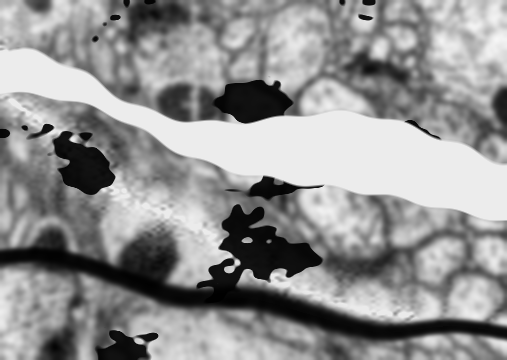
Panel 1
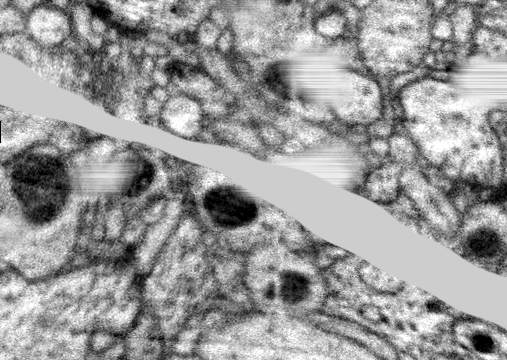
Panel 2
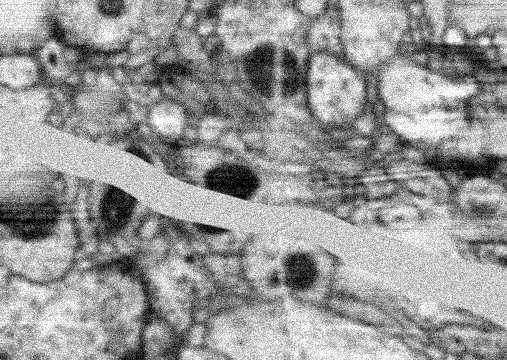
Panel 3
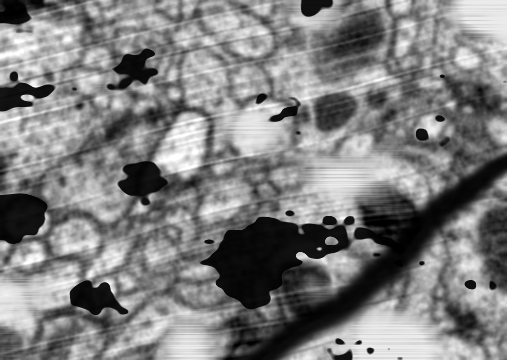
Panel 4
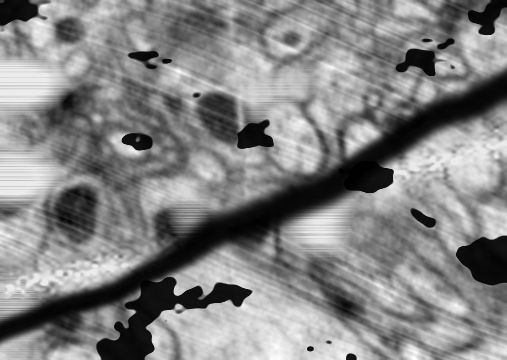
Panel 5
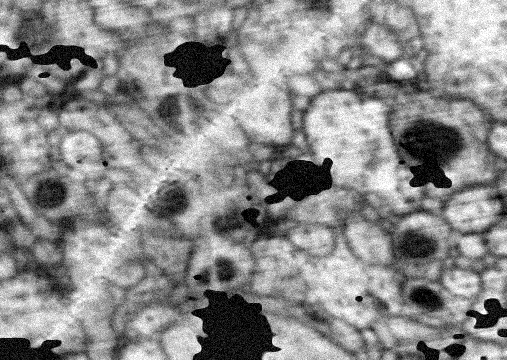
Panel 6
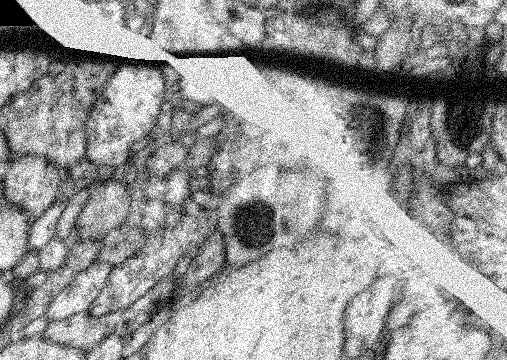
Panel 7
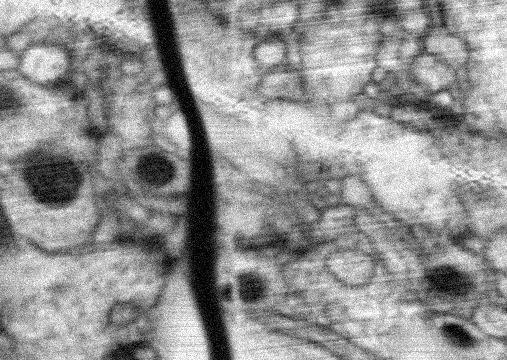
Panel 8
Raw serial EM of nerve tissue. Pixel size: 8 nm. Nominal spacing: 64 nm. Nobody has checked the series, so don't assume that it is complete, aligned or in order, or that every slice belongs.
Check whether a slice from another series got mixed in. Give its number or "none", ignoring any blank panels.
none

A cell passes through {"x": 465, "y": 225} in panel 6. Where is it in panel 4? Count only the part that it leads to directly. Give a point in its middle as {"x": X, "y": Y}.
{"x": 77, "y": 237}

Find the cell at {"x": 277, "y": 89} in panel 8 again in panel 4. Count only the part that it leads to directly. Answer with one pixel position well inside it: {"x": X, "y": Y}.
{"x": 248, "y": 81}

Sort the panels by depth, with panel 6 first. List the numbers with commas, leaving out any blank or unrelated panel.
6, 8, 2, 3, 1, 7, 5, 4

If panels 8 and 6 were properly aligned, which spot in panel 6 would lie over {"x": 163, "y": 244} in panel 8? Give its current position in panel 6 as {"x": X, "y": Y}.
{"x": 53, "y": 271}

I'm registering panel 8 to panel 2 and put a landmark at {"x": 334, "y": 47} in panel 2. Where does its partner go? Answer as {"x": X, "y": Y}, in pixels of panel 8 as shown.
{"x": 275, "y": 73}

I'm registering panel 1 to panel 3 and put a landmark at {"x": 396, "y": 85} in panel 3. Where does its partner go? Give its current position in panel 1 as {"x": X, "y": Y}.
{"x": 318, "y": 100}

